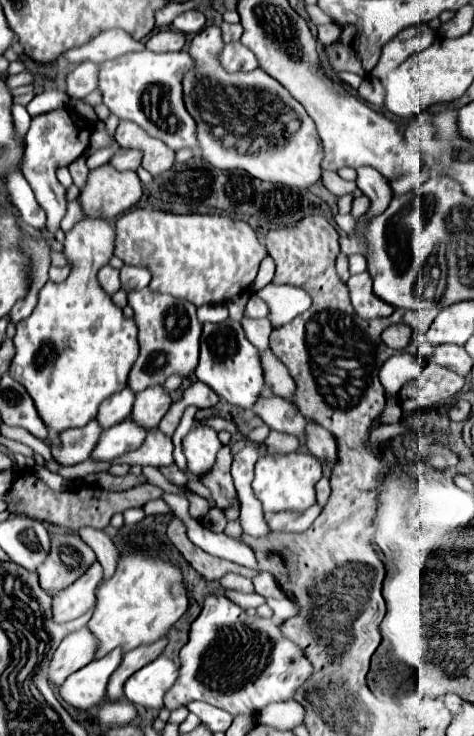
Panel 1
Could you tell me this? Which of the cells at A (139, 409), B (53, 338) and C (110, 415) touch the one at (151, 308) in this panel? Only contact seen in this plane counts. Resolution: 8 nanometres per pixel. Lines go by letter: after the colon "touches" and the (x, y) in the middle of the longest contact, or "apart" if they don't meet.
A: touches (149, 386)
B: touches (139, 350)
C: touches (131, 389)

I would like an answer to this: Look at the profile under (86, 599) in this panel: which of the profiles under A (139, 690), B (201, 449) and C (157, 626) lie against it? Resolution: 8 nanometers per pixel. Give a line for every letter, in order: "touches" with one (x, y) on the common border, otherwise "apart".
A: apart
B: apart
C: touches (95, 594)

